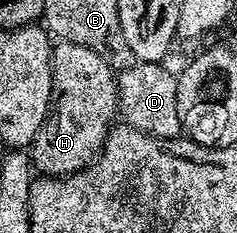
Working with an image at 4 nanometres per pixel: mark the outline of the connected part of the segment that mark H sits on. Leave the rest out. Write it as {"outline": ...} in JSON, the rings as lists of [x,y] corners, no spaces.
{"outline":[[[57,41],[52,47],[52,104],[48,118],[30,147],[31,165],[44,176],[77,174],[79,170],[92,165],[104,148],[108,131],[112,129],[117,117],[119,104],[116,74],[106,64],[106,60],[102,60],[98,52],[90,52],[90,48],[82,48],[82,44]]]}

